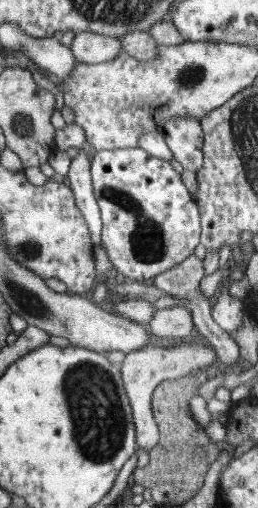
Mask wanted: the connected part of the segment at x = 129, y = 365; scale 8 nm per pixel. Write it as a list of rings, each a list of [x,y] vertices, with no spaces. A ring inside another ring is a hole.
[[[195,341],[183,342],[175,348],[173,346],[169,348],[144,347],[125,356],[120,370],[124,377],[127,394],[132,403],[133,418],[135,418],[135,424],[137,424],[137,446],[139,446],[143,456],[146,455],[147,450],[157,446],[159,434],[161,434],[159,426],[153,418],[153,410],[151,410],[153,390],[161,383],[172,383],[174,380],[179,380],[193,369],[210,370],[213,360],[215,360],[214,350]]]

